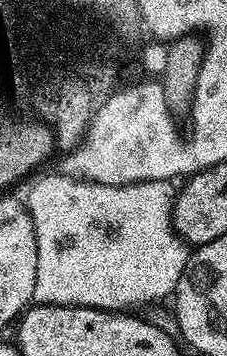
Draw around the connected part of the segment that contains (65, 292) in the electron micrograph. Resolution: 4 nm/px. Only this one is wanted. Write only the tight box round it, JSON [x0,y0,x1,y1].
[27,173,191,312]

